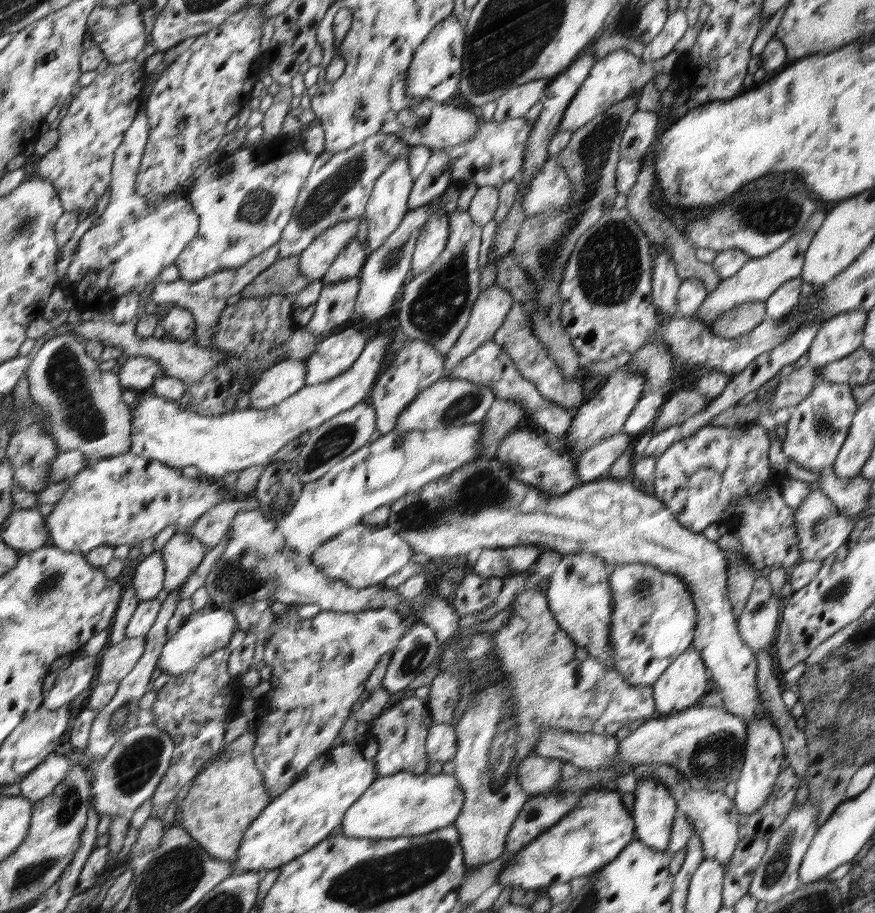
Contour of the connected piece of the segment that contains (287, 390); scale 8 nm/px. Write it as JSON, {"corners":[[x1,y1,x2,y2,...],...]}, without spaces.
{"corners":[[286,359,267,368,249,387,251,406,265,409,296,395,306,385,307,364,300,359]]}

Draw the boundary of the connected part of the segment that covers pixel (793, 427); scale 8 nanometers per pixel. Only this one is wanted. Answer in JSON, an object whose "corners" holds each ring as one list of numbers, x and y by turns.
{"corners":[[819,382,801,403,791,409,788,424,781,429,782,453,786,455,788,463,795,460,796,464,810,472,832,468,849,437,857,414,858,404,850,394,850,387,848,383]]}

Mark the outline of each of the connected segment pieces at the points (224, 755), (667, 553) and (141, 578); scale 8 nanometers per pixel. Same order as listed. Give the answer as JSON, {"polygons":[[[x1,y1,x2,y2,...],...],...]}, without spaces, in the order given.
{"polygons":[[[249,732,226,745,216,761,194,780,176,812,174,825,188,830,214,858,223,861,236,858,247,828,273,800,256,768,254,747,255,734]],[[483,454,478,456,476,460,471,463,466,463,460,467,457,471,451,472,449,475,443,476,441,479,435,480,432,483,426,484,420,491,411,492,402,496,396,502,390,504,390,516,386,522,386,526,396,532,403,532,405,540,410,546,416,549,419,553,426,554,429,558,434,559,437,556,454,558,459,555,467,555,474,548,482,548,489,550,491,548,500,547,513,547,516,545,540,545,541,548,552,549,559,552,562,555,575,555,580,553,590,553,598,558,601,558,606,564,617,565,622,563,644,563,654,565,659,569,666,572,671,572,685,581,690,587,691,595,697,608,697,628,696,637,693,640,693,646,696,648,702,656,702,660,705,661,706,669,710,669,710,675,714,677,714,685,716,690,721,690,721,695,724,696,724,710,733,713,736,717,742,720,754,719,754,717,762,717,762,714,769,716,768,712,763,712,762,703,759,696,759,688,757,686,757,659,753,650,749,645,745,644,745,641,741,639,740,631,737,628,737,617,732,611,733,605,729,601,729,589,728,589,728,556,725,554,716,541,711,541,704,537,703,533,690,532,690,529,682,526,674,513,666,508,665,503,658,497,654,496,648,487,642,487,636,489,632,486,631,479,614,479,609,475,587,482,584,484,578,484,573,488,565,492,562,496,557,494,545,494,541,492,540,488,534,488,529,484,524,484,516,477,513,476,513,472,510,472,509,468,506,468,500,460,496,460,494,454]],[[156,551,148,555,137,567,134,578,135,589,142,601,154,600,165,589,167,564,165,552]]]}

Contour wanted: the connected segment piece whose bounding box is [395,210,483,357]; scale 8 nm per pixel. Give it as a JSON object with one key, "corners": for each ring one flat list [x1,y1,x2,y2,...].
{"corners":[[457,210,449,215,448,226,448,243,437,261,406,283,395,320,402,326,404,337,429,342,444,357,466,328,473,304,478,298,481,276,478,271,478,252,483,229,472,221,467,211]]}

